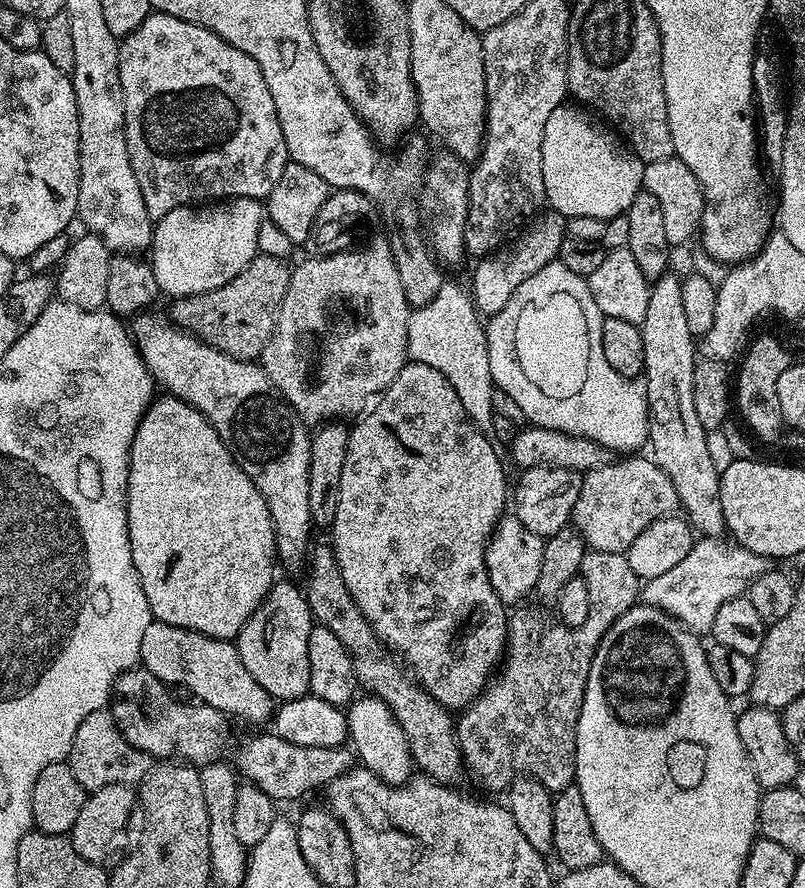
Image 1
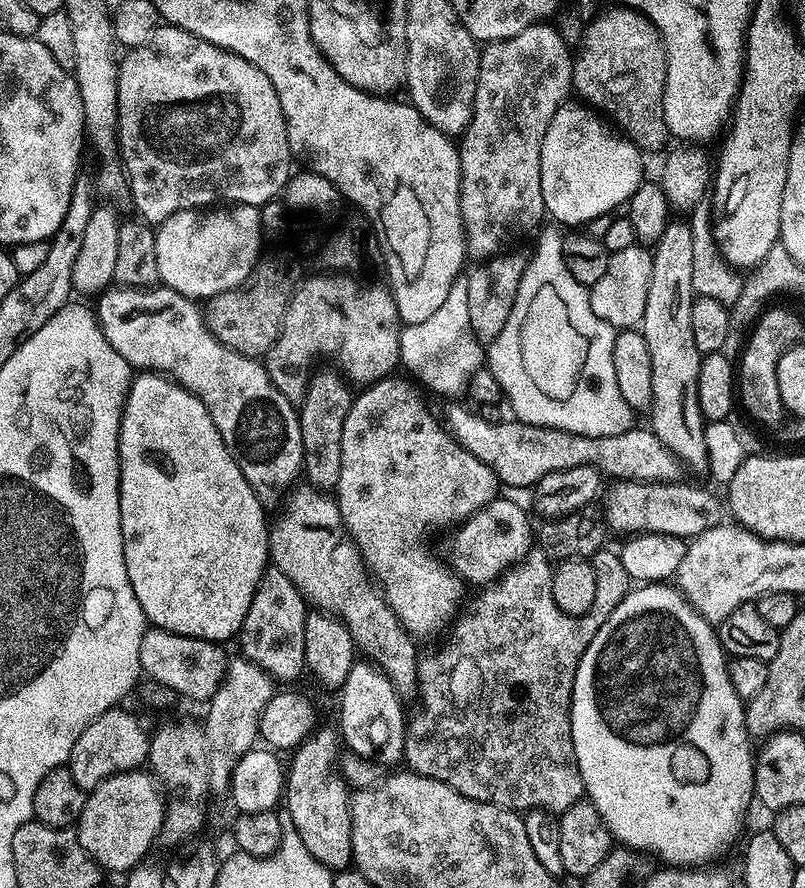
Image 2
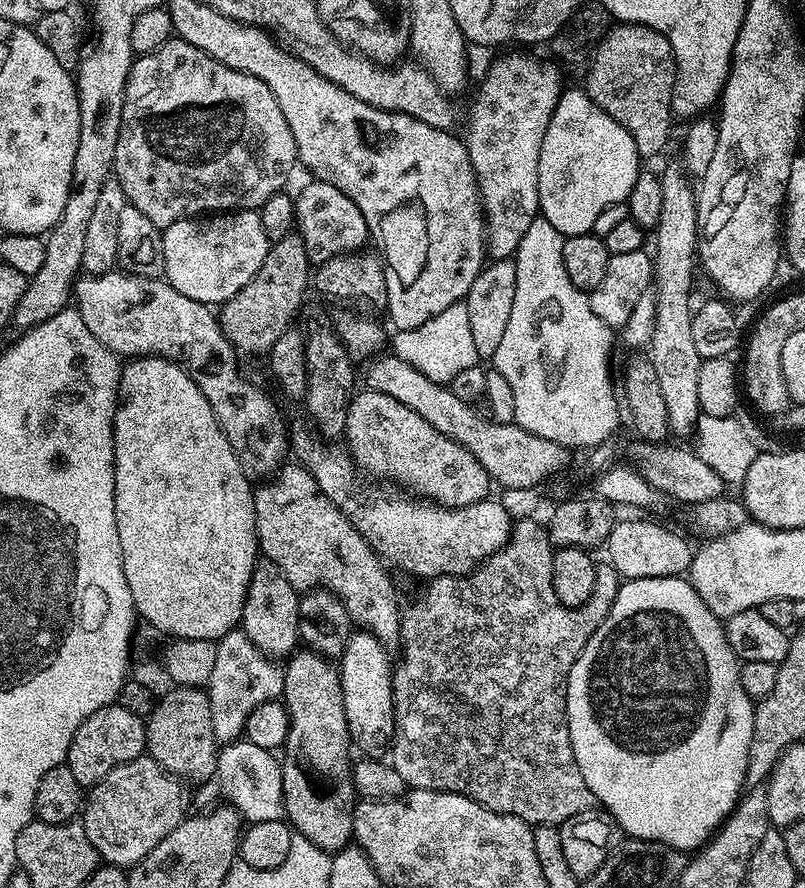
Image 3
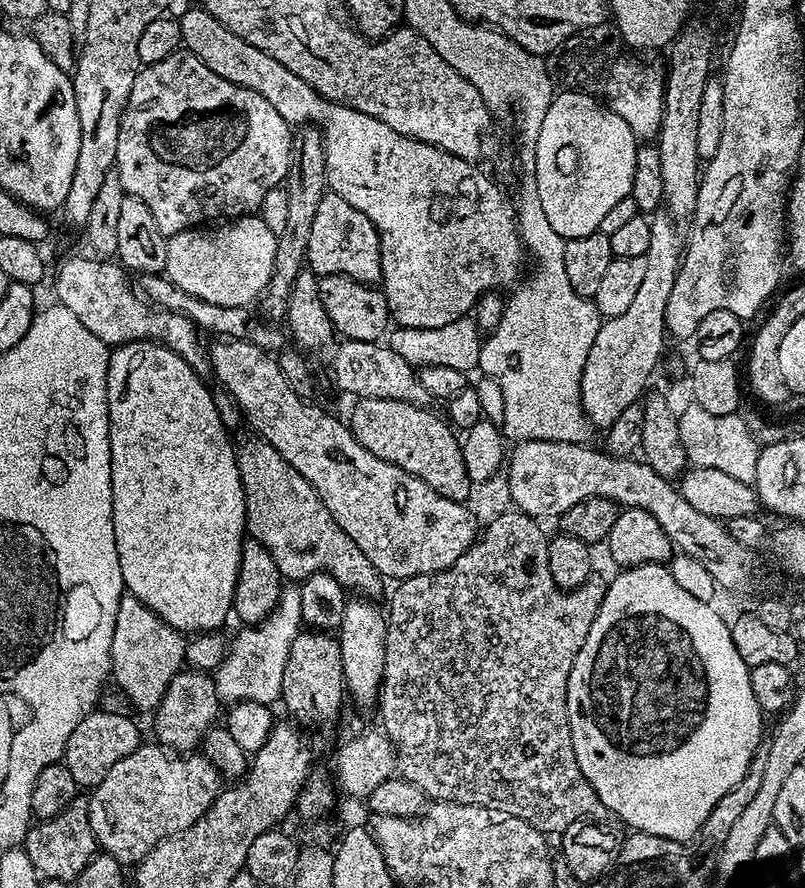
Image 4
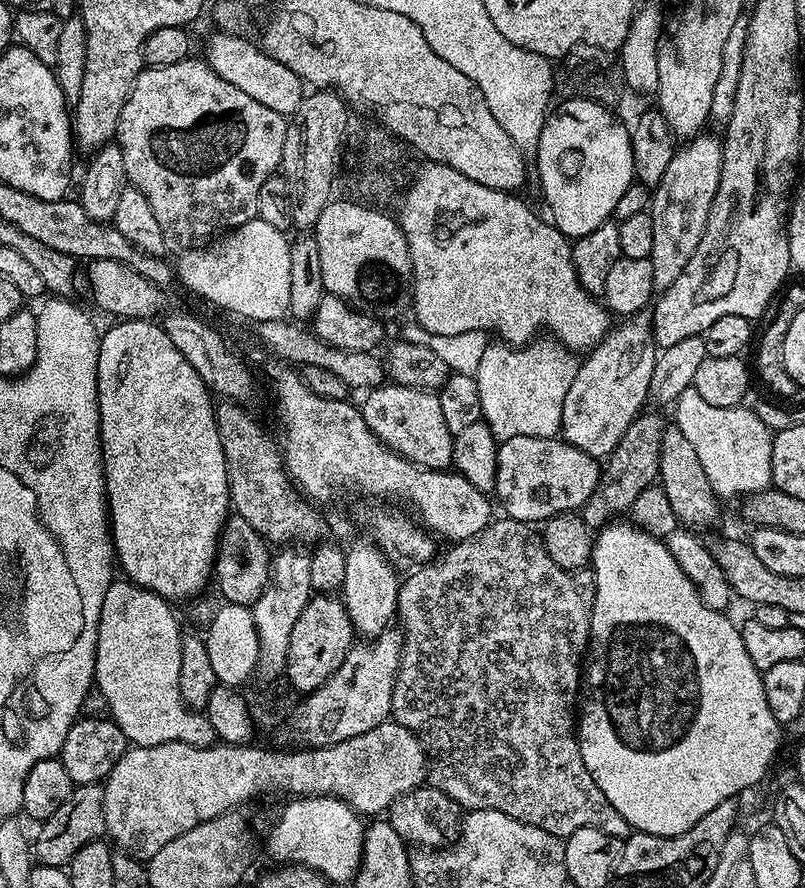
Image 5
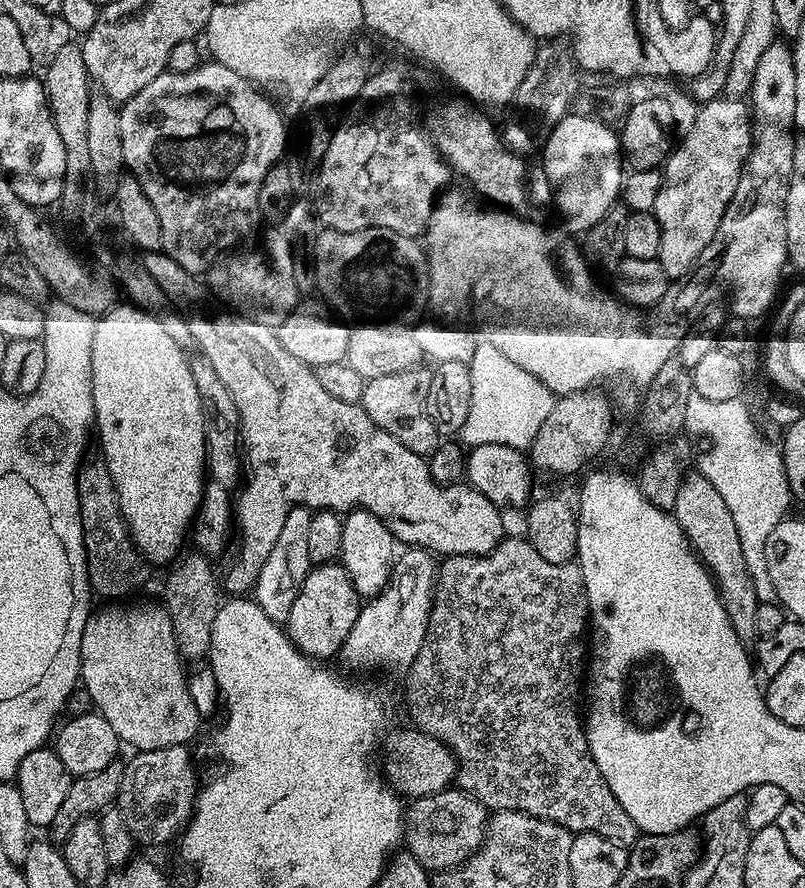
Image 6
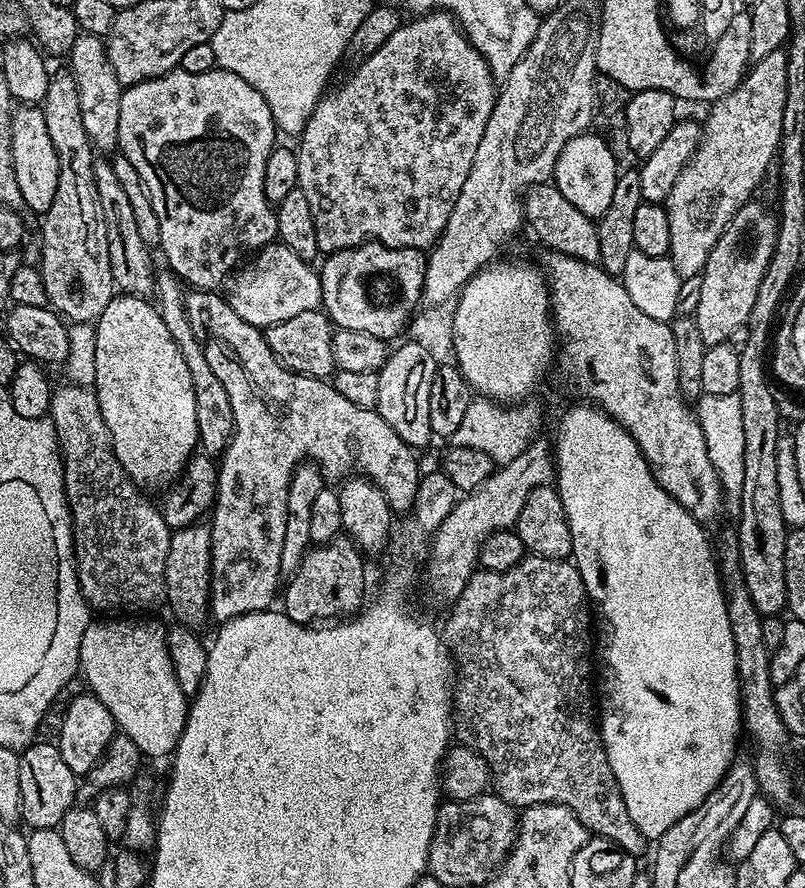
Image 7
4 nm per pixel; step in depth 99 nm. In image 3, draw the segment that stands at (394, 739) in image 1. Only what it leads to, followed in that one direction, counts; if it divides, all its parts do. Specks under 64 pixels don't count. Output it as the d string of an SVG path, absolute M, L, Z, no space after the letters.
M353 631L348 640L344 655L339 657L338 667L340 681L342 682L342 702L346 706L346 722L348 723L348 735L351 743L361 748L363 755L368 758L376 758L389 751L392 736L396 730L396 713L392 706L392 673L393 665L388 664L389 653L380 644L378 638L371 636L366 631Z

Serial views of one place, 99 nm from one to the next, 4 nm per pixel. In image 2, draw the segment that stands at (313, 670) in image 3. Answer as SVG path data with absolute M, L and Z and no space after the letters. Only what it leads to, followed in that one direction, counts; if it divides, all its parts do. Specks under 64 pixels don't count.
M321 727L291 753L292 766L286 770L286 810L302 846L322 862L329 872L343 872L353 863L352 802L350 789L338 771L338 736Z

